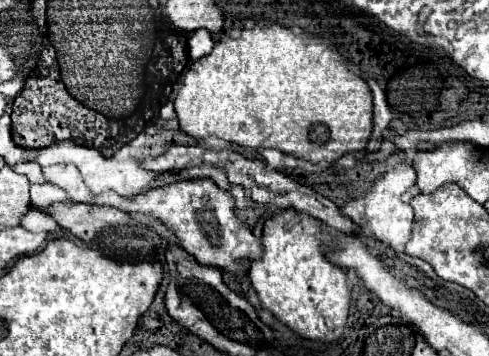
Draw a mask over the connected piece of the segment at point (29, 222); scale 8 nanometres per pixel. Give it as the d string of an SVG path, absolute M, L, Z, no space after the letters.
M28 210L22 216L20 226L26 228L26 230L30 230L30 232L48 232L48 234L56 234L56 236L68 236L68 232L64 232L56 222L52 222L40 210Z

